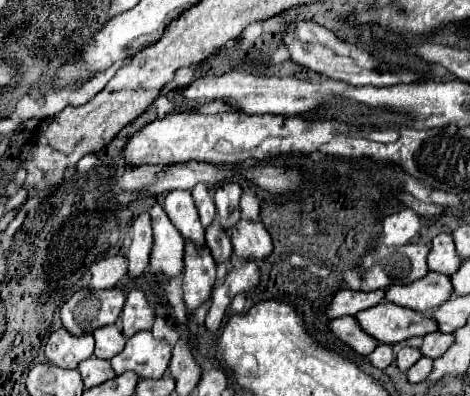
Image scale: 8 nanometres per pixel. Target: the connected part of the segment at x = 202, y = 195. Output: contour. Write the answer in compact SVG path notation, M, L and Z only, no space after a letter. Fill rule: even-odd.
M195 186L195 190L191 190L191 194L193 194L195 206L199 210L203 228L209 228L213 224L213 220L215 220L215 202L211 198L209 188L207 186Z

